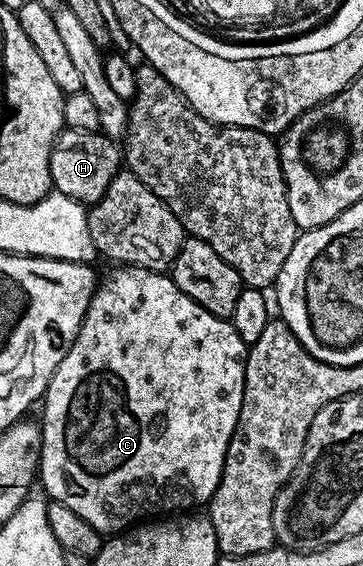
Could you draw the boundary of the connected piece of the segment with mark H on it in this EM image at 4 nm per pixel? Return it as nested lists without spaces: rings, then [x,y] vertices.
[[[64,127],[51,147],[49,174],[51,187],[56,192],[73,198],[78,204],[90,206],[109,190],[109,182],[121,171],[121,148],[116,141],[104,136],[102,132],[73,130]]]

